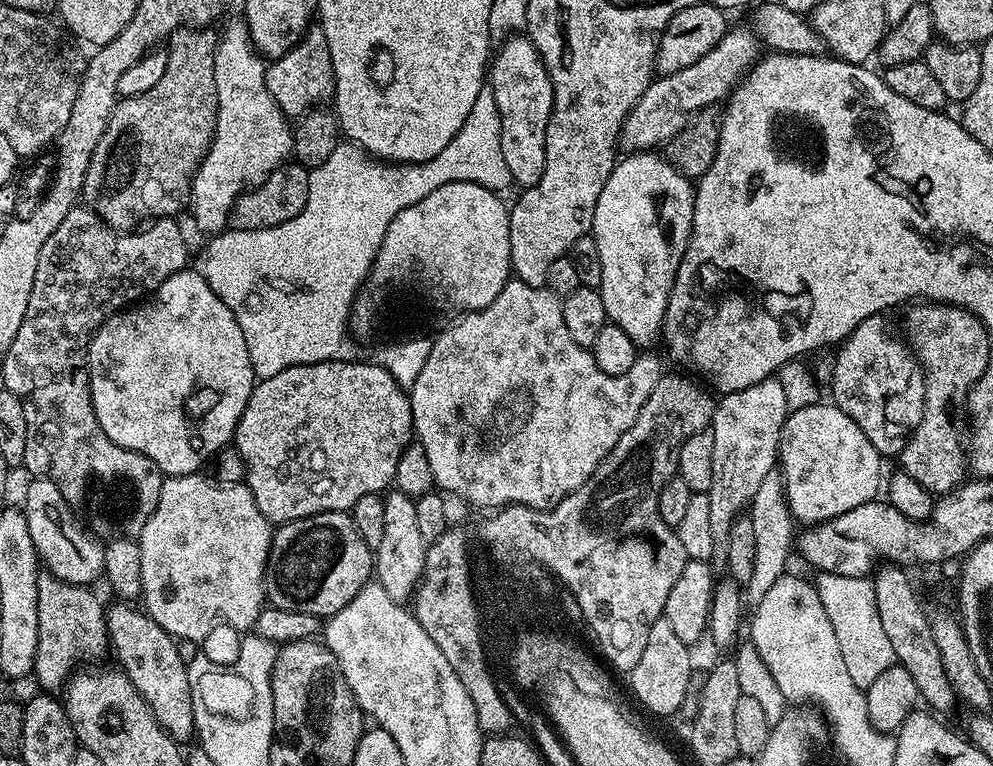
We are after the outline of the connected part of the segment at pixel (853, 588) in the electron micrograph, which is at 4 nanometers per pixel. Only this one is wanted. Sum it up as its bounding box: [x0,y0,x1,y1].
[814,572,896,690]

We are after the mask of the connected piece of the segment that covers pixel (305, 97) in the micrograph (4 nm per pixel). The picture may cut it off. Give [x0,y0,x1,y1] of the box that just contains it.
[265,26,336,118]

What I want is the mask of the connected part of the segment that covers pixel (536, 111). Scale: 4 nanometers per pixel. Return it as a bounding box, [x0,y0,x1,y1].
[486,35,552,189]

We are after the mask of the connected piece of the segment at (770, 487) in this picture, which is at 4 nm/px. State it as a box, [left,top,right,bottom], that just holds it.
[742,470,794,606]

